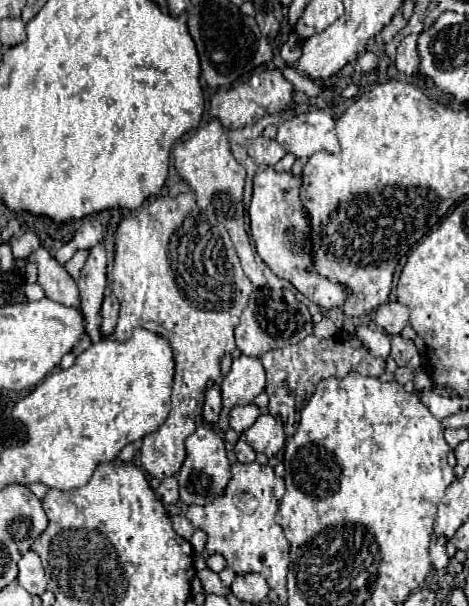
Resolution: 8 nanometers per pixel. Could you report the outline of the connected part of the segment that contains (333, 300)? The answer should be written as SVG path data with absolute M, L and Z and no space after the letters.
M263 167L257 171L257 175L253 177L253 199L249 205L251 237L255 241L255 249L277 277L287 279L309 301L323 309L341 307L347 297L347 291L321 275L309 273L309 221L299 203L299 187L301 179L293 177L291 173L277 173L273 167Z

